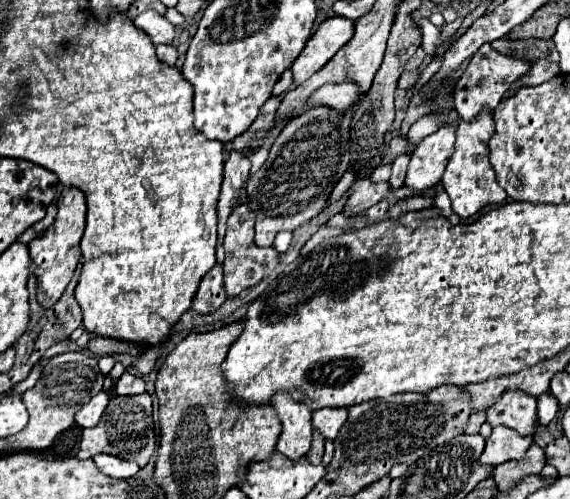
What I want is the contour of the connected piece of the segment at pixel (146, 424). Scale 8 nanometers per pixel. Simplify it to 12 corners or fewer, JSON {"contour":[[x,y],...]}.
{"contour":[[151,395],[111,397],[77,457],[145,467],[155,451]]}

